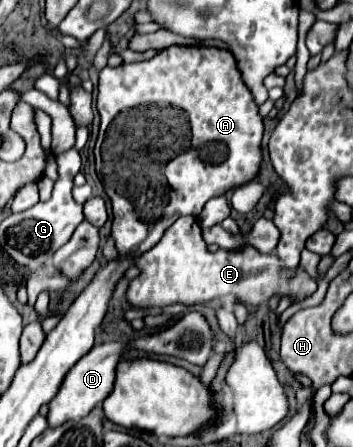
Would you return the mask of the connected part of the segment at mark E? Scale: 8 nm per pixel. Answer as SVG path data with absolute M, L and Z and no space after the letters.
M196 217L177 219L161 237L161 241L137 259L137 267L141 275L131 281L127 299L133 307L149 309L149 307L169 307L175 303L195 305L207 303L225 295L233 295L241 303L251 307L263 305L263 301L279 295L291 297L293 301L303 301L317 290L318 284L311 279L305 269L299 265L297 271L289 271L283 267L277 255L261 255L253 247L243 247L239 251L219 249L215 253L207 251L201 227Z

